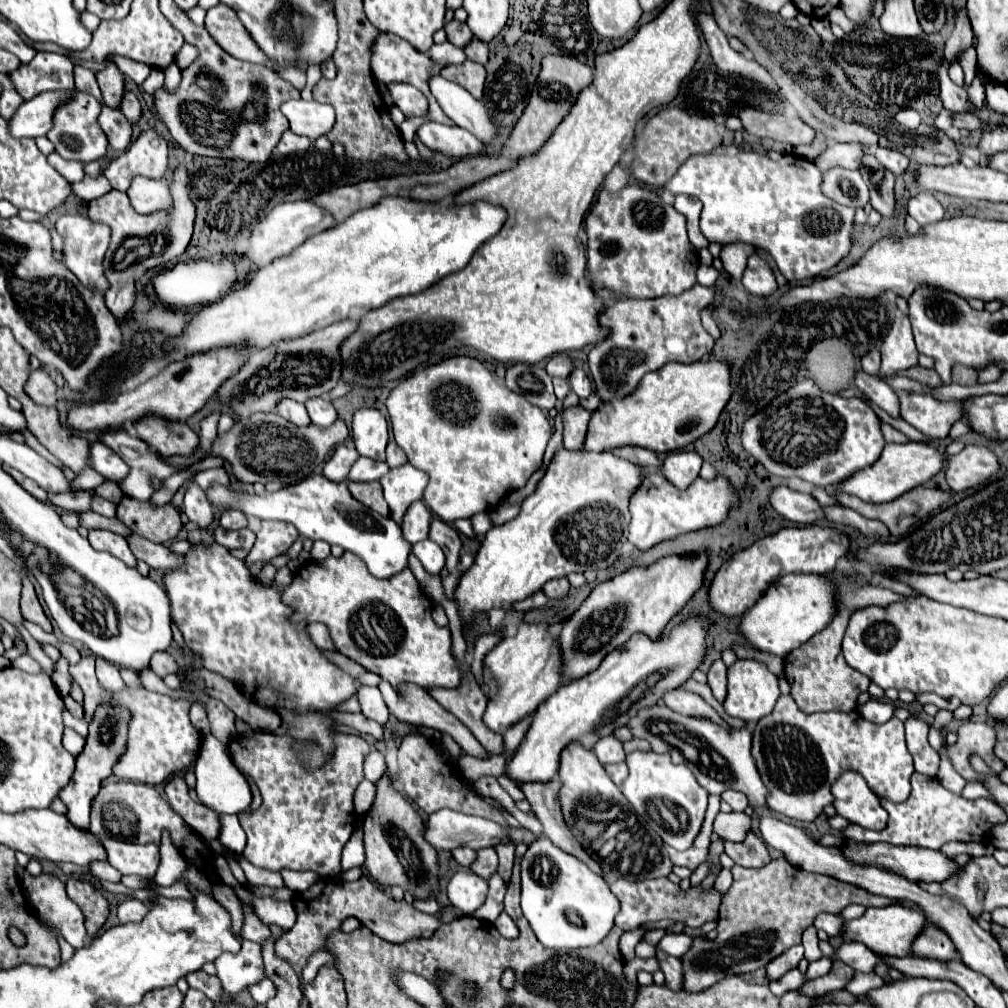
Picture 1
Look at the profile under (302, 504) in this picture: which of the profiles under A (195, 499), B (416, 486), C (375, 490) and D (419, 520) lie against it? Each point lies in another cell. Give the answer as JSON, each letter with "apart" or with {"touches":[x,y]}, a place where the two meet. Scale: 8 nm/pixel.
{"A":{"touches":[208,500]},"B":{"touches":[394,520]},"C":{"touches":[364,504]},"D":{"touches":[403,537]}}

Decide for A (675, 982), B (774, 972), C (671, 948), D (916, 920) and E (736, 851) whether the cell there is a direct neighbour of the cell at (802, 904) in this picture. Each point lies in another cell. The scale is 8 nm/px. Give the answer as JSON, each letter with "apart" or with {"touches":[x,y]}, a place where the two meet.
{"A":{"touches":[683,973]},"B":{"touches":[780,954]},"C":{"touches":[688,950]},"D":{"touches":[884,906]},"E":{"touches":[754,868]}}

